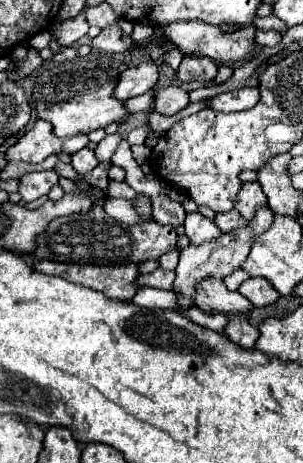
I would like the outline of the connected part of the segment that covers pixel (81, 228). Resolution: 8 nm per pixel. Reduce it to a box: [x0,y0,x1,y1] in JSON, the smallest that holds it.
[28,198,176,266]

